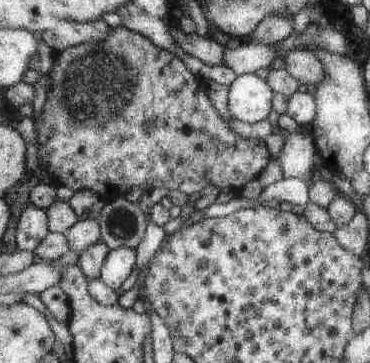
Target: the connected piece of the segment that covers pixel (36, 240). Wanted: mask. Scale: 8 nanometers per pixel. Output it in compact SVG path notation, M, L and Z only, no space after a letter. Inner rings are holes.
M28 205L20 215L16 227L16 246L20 251L32 251L50 232L45 210Z

